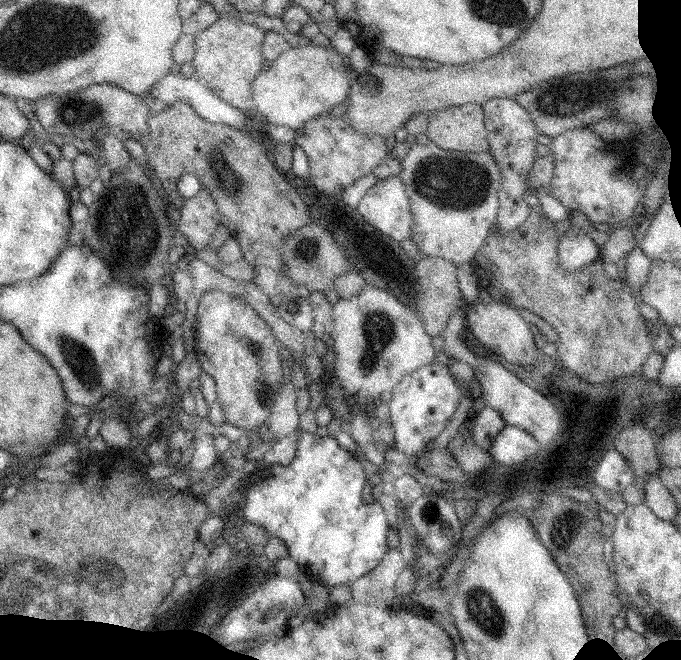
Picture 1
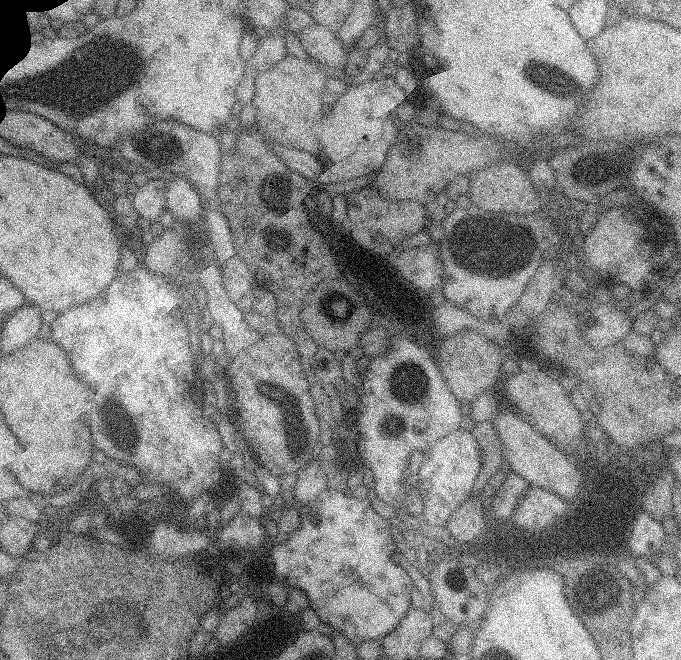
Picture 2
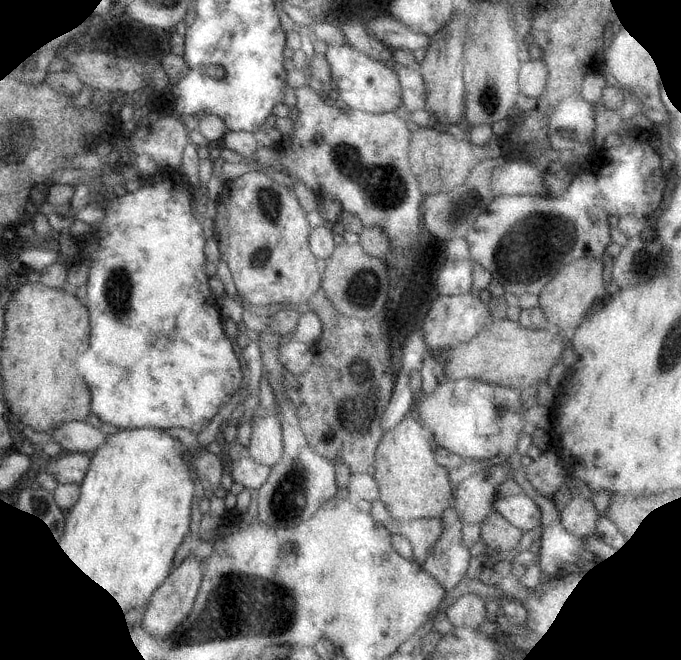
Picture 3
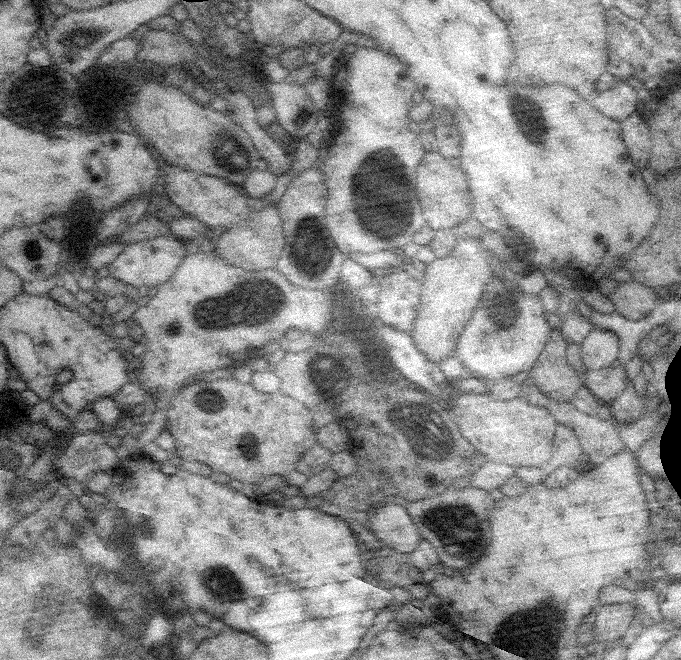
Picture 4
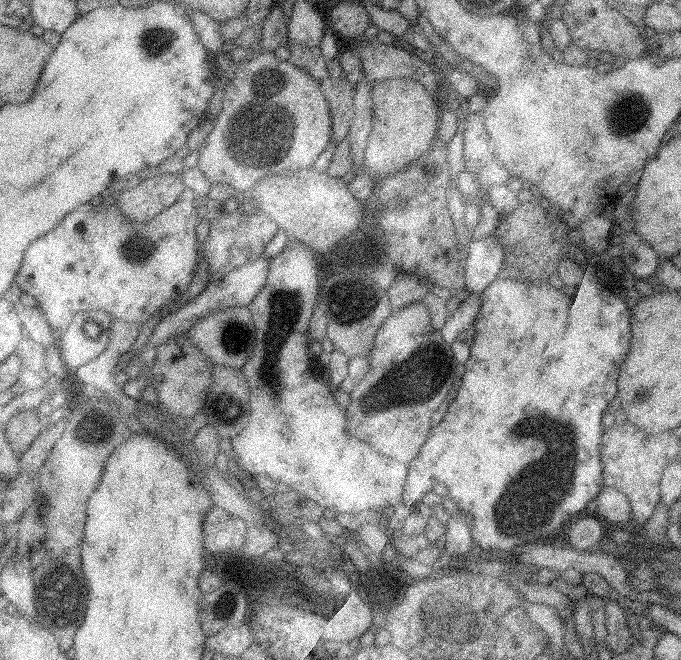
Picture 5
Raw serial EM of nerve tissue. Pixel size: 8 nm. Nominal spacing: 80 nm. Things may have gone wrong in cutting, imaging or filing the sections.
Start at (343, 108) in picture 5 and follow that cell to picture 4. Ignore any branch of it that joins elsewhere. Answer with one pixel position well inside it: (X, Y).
(551, 373)

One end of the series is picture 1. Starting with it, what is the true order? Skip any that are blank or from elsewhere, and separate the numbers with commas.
1, 2, 3, 4, 5

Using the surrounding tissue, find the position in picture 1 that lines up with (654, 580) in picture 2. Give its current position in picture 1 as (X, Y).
(627, 510)

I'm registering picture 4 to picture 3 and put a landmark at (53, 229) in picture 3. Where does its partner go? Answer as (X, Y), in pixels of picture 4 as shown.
(145, 609)

